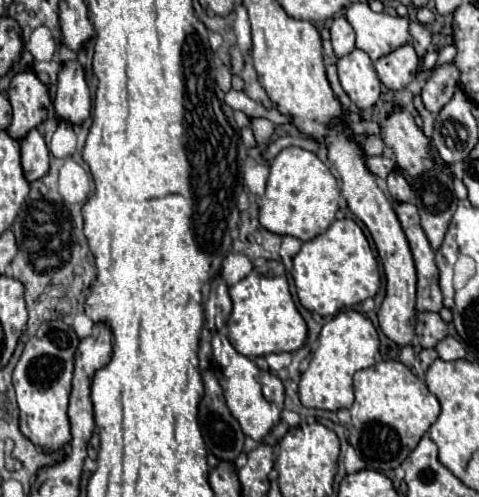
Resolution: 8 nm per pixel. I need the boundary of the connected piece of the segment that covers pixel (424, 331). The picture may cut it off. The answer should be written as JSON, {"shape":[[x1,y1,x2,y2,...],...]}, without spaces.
{"shape":[[418,312,416,314,416,336,422,348,434,348,438,340,446,336,446,322,436,312]]}

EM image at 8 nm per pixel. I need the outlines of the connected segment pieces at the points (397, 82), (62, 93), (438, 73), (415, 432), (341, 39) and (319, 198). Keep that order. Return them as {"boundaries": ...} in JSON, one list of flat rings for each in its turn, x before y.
{"boundaries":[[[404,44,390,54,382,56,374,62,378,78,384,86,390,90,402,90,408,82,416,78,416,70,420,66,420,58,416,56,416,50,412,44]],[[68,62,58,74,58,92,54,100,56,120,78,126,90,116,90,108,92,102,84,70,78,62]],[[450,62,430,70,428,80,422,88,422,102,426,110,438,114,458,88,460,88,460,70,456,68,456,64]],[[384,360,366,370,358,370,354,374,354,394,356,394,356,400,350,408,352,420,348,424,348,442,354,446,358,456,366,462,366,466,376,472,396,470,418,446,420,438,430,430,430,426,436,422,440,414,438,398,426,388,424,382,420,382,410,372,410,368,406,368,402,362,396,362,396,360]],[[336,16,330,26,330,40,334,46,334,54,338,58,350,54,354,50,354,30,344,16]],[[290,146,270,162,270,176,262,196,262,206,259,206,258,219,268,232,308,242,330,228,336,220,338,206,340,190,328,166,314,152]]]}

